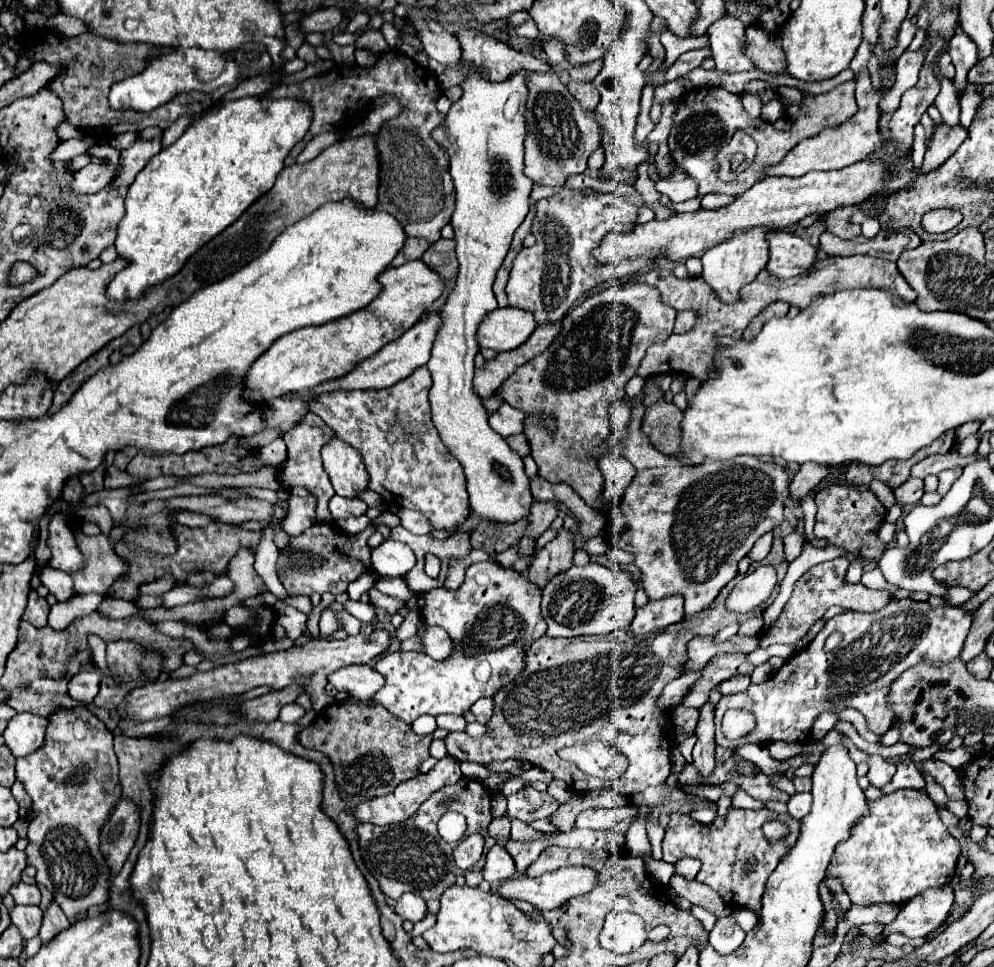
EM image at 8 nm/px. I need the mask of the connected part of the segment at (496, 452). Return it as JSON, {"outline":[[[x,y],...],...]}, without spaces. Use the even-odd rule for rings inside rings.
{"outline":[[[465,65],[465,81],[459,85],[463,95],[451,105],[441,127],[433,131],[435,143],[441,143],[451,157],[451,177],[457,191],[457,207],[451,225],[457,241],[459,275],[457,287],[441,309],[443,325],[437,331],[427,363],[433,375],[429,401],[433,423],[443,443],[465,471],[473,513],[501,525],[527,519],[533,495],[521,457],[487,423],[483,399],[473,391],[473,359],[479,353],[477,329],[483,319],[497,309],[493,293],[495,273],[511,247],[517,227],[529,211],[533,181],[523,173],[523,143],[529,135],[525,117],[525,103],[529,97],[527,77],[529,71],[521,69],[505,81],[489,81],[481,75],[479,67]]]}

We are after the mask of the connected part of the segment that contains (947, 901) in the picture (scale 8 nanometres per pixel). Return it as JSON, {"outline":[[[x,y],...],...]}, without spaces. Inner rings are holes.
{"outline":[[[949,885],[929,887],[917,897],[901,905],[897,919],[885,925],[885,935],[899,931],[908,938],[926,937],[949,915],[953,905],[953,889]]]}

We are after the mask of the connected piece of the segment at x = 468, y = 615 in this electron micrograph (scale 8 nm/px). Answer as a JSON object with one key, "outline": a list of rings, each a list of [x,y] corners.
{"outline":[[[495,561],[485,563],[473,563],[467,567],[465,581],[459,589],[431,589],[421,593],[425,605],[419,609],[419,615],[427,623],[441,625],[453,639],[453,653],[443,659],[436,661],[418,652],[387,653],[377,663],[375,669],[385,677],[385,687],[375,695],[375,701],[379,701],[385,709],[389,709],[395,717],[403,719],[405,723],[413,723],[417,717],[429,713],[429,715],[465,715],[471,711],[471,705],[481,697],[493,697],[501,687],[511,683],[523,669],[525,669],[525,651],[545,635],[547,623],[541,617],[539,603],[541,603],[541,591],[535,583],[527,581],[527,611],[507,611],[511,603],[511,593],[515,585],[515,573],[511,567],[503,567]]]}

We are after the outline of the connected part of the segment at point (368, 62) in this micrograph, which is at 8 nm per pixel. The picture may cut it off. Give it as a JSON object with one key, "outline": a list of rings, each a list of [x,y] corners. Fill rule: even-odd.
{"outline":[[[367,49],[355,50],[355,61],[357,65],[361,67],[371,67],[377,61],[378,57]]]}

